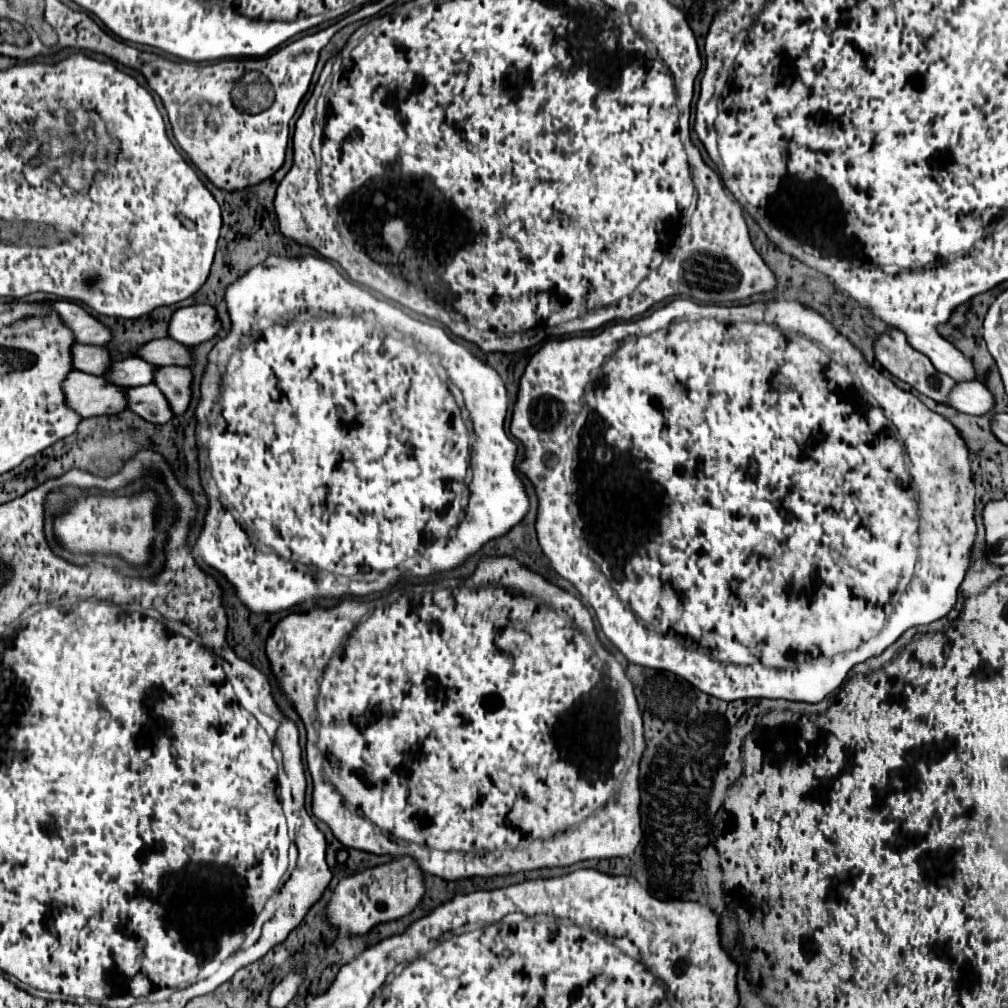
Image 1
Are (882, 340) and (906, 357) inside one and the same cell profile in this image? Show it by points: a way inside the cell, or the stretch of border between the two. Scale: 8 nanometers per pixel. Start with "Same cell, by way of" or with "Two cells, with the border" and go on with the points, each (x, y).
Same cell, by way of (895, 346)

